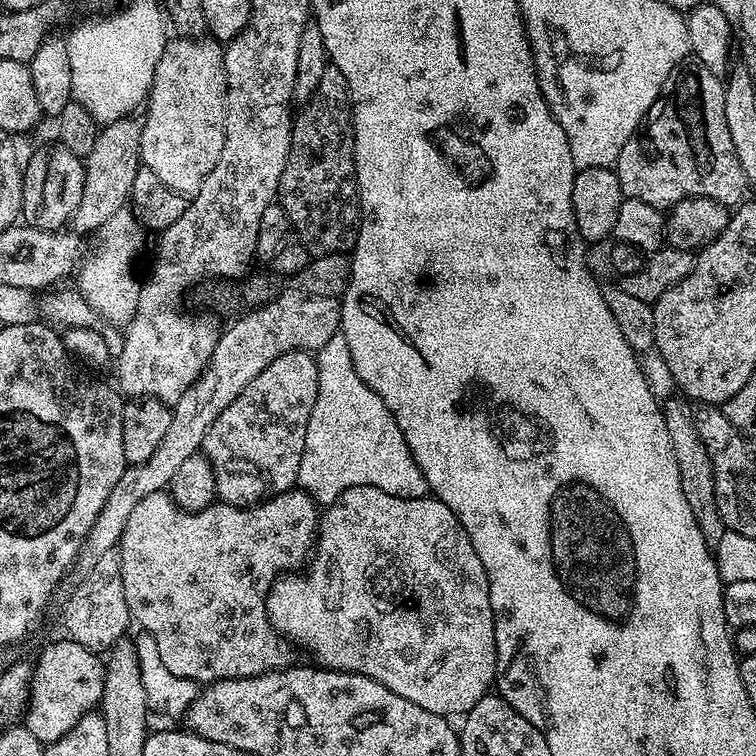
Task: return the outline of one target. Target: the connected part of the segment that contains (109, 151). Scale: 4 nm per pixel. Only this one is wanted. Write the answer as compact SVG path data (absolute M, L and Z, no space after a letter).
M131 115L124 116L112 124L103 125L97 131L94 150L90 150L90 154L84 160L82 200L78 202L78 210L74 210L72 215L71 231L77 234L95 233L119 208L125 207L126 201L133 195L132 187L136 184L136 175L142 172L142 161L140 158L141 121L132 119Z

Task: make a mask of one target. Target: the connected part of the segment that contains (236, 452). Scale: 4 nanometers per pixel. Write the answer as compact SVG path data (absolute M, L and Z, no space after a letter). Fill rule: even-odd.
M287 352L246 390L206 430L202 449L216 477L217 497L225 504L249 508L252 504L279 492L287 492L296 484L298 462L302 462L302 446L306 442L306 426L318 394L318 366L310 352ZM253 472L260 480L228 480L228 475L248 476Z

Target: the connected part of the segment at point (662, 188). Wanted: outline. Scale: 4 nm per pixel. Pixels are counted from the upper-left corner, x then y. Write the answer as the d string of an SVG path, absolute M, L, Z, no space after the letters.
M685 58L666 78L660 97L652 103L643 125L622 146L614 171L625 198L646 202L650 206L667 210L688 196L701 196L716 200L725 206L736 206L745 199L744 171L738 166L738 154L734 154L734 142L726 127L726 102L724 80L716 76L695 58Z

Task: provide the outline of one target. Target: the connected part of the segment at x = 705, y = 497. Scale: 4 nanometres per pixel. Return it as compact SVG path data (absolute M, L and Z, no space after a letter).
M683 399L680 400L663 401L666 430L670 434L674 458L678 462L678 474L682 478L682 494L686 494L686 502L690 510L694 510L694 522L698 522L698 530L702 530L702 538L705 542L710 546L716 546L726 529L717 515L717 503L714 498L714 466L710 462L707 443L702 439L701 433L700 436L696 433L696 426L688 417L689 405Z

